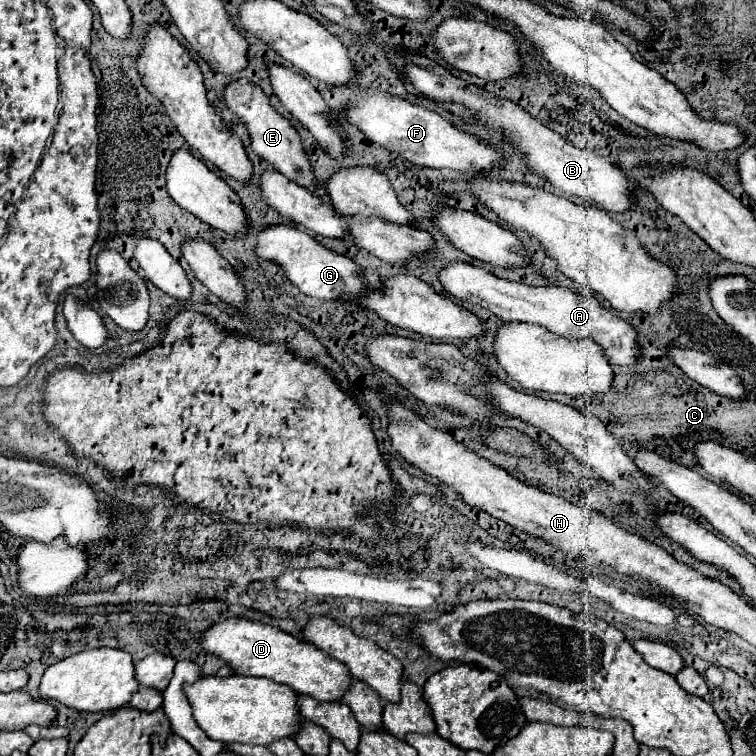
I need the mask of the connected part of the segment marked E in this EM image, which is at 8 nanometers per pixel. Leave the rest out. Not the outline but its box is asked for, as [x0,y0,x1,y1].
[223,78,315,190]

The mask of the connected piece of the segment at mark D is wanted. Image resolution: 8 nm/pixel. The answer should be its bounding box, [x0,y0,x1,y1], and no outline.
[201,618,349,702]

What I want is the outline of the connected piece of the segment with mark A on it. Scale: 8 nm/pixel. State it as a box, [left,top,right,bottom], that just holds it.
[439,260,639,366]

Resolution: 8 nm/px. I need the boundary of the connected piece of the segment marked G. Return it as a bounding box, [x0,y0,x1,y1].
[255,224,367,300]

